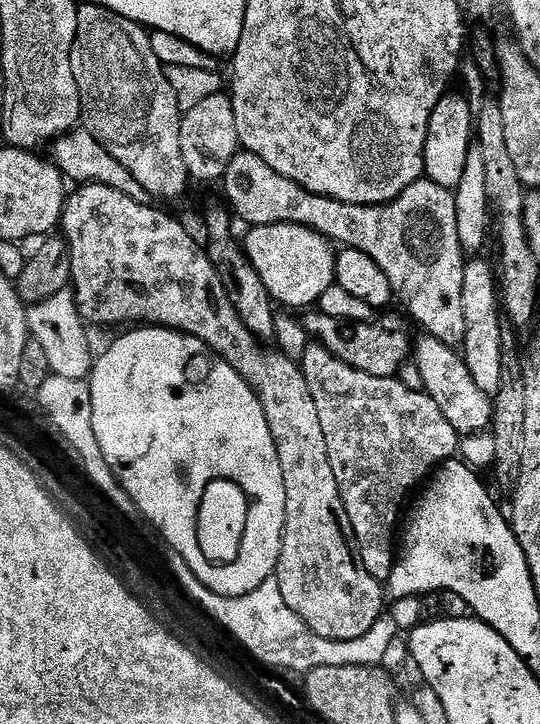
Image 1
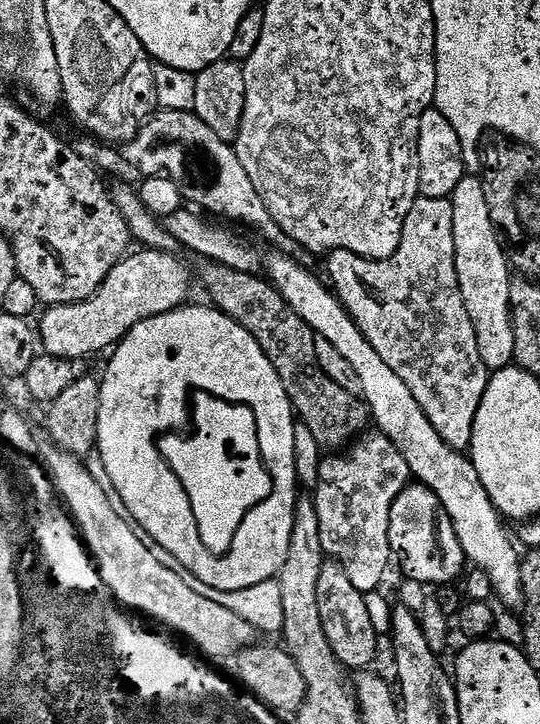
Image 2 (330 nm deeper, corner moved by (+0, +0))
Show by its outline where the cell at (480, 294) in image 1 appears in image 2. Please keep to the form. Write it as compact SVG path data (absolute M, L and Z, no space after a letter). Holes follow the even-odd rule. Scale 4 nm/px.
M483 179L461 180L460 185L452 191L450 199L454 206L456 269L462 298L466 302L470 322L474 322L474 330L478 334L478 350L482 354L482 362L486 362L492 372L501 372L516 359L516 338L510 302L514 272L510 267L510 256L502 243L501 233L492 220L488 190Z

